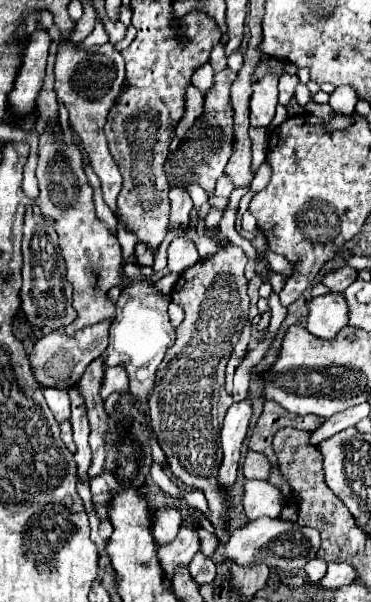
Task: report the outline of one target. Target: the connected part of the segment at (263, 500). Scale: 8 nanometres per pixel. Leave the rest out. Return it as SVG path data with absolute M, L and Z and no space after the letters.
M246 480L242 506L248 520L256 520L260 516L278 518L282 510L282 496L280 490L266 480Z

